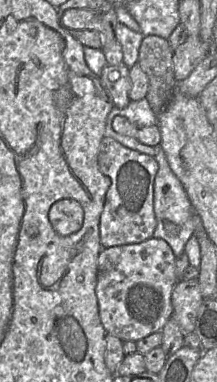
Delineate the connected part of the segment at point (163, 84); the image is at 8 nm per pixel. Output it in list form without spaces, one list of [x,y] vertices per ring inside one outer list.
[[[156,35],[143,37],[138,64],[149,79],[147,100],[158,116],[169,104],[177,89],[172,60],[173,50],[167,39]]]

